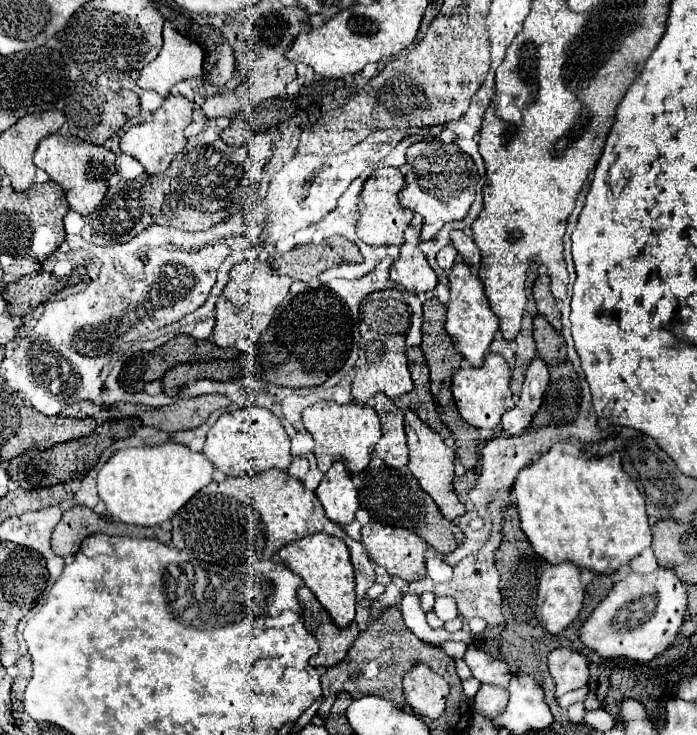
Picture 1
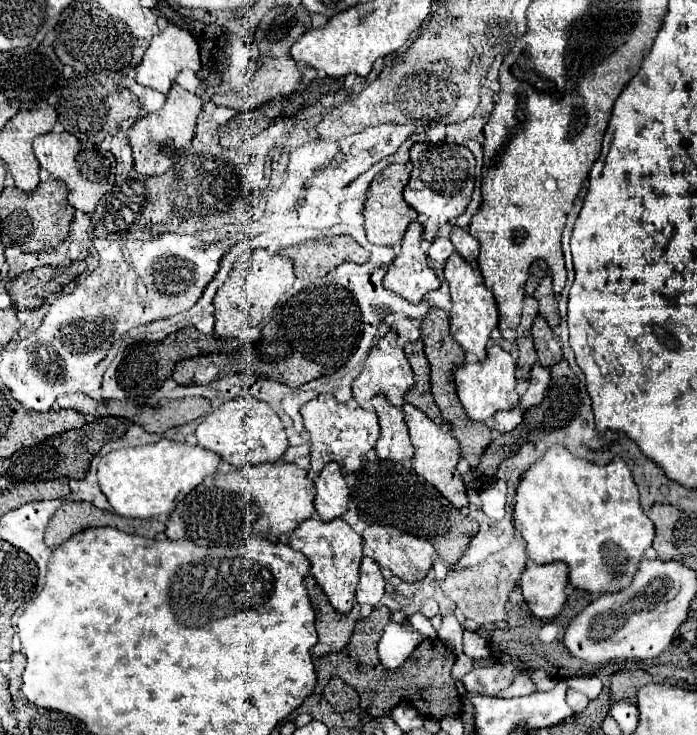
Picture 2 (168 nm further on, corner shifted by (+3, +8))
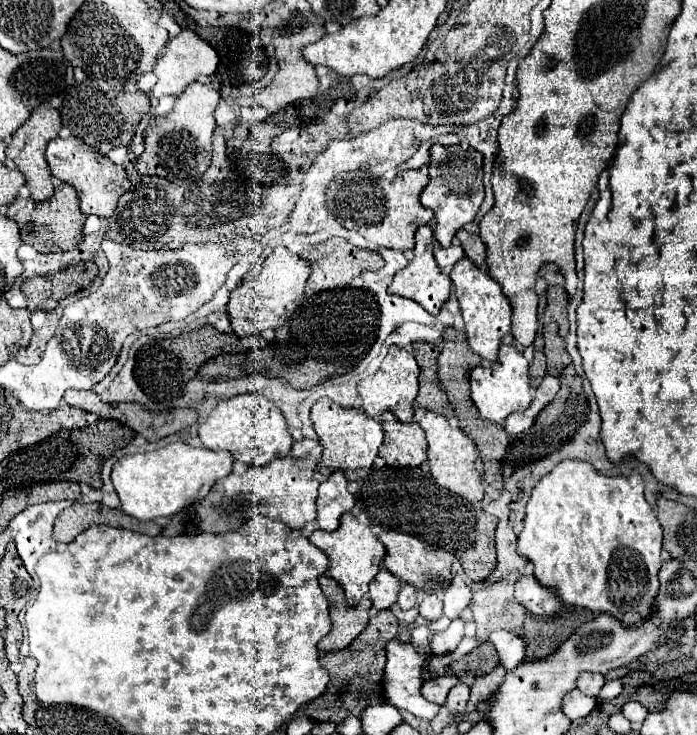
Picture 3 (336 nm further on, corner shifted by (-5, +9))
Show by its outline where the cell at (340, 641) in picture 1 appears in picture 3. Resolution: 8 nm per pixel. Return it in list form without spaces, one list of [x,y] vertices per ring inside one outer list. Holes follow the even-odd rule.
[[[323,575],[319,579],[319,583],[321,583],[321,589],[329,601],[331,623],[333,623],[333,629],[329,631],[329,635],[319,641],[319,649],[321,651],[345,649],[367,627],[371,601],[361,599],[359,605],[351,607],[351,605],[347,605],[345,593],[335,579]]]

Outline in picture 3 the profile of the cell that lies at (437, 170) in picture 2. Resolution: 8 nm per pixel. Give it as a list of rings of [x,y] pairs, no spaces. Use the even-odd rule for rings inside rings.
[[[459,145],[431,147],[431,165],[429,165],[429,185],[421,193],[423,207],[435,213],[435,239],[441,247],[449,247],[455,233],[475,219],[479,205],[485,197],[483,191],[483,155],[475,149],[461,149]]]

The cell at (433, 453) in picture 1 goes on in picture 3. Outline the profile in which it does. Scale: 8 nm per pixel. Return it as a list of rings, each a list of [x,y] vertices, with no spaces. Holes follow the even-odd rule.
[[[415,407],[415,413],[421,415],[419,425],[427,433],[427,443],[429,443],[429,465],[431,465],[431,475],[437,481],[437,485],[449,489],[455,495],[465,497],[471,503],[477,503],[483,499],[483,483],[481,475],[475,467],[475,461],[479,459],[479,451],[475,443],[459,429],[449,425],[449,421],[443,415],[437,415],[433,411],[425,411]]]

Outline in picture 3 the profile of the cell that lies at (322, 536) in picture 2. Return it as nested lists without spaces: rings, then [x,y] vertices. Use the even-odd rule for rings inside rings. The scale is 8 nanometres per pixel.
[[[345,513],[341,517],[341,525],[337,531],[333,531],[333,533],[315,531],[309,539],[329,557],[329,577],[333,577],[333,579],[337,579],[337,583],[341,583],[341,587],[345,589],[347,603],[357,605],[361,601],[361,597],[369,591],[371,579],[379,573],[379,565],[385,557],[385,545],[377,539],[377,535],[373,535],[369,525],[359,523],[357,517],[351,513]]]

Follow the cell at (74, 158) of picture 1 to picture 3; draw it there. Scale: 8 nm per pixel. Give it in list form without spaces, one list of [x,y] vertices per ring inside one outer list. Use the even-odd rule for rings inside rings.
[[[69,137],[69,139],[53,139],[47,147],[47,163],[51,173],[61,179],[63,183],[69,183],[79,193],[81,211],[85,215],[97,215],[97,217],[111,217],[117,201],[123,193],[129,191],[129,179],[125,175],[125,169],[111,163],[107,157],[103,157],[97,149],[89,147],[81,137]]]

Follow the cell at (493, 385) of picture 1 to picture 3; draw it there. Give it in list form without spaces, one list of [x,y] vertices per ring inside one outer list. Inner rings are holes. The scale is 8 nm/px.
[[[501,345],[497,363],[485,367],[479,365],[471,371],[471,397],[483,419],[491,423],[503,423],[507,415],[515,411],[525,411],[531,405],[531,385],[529,385],[529,363],[521,351],[513,345]]]

